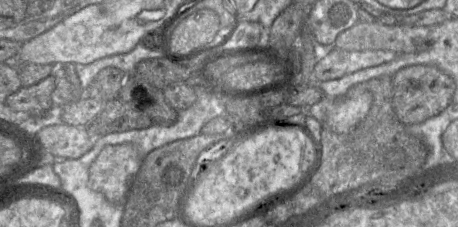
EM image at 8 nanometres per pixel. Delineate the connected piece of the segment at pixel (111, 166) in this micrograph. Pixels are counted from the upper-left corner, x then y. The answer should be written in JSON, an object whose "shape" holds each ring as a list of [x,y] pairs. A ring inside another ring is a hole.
{"shape":[[[132,144],[105,146],[89,169],[89,186],[101,192],[112,204],[124,204],[131,184],[142,165],[141,158]]]}

